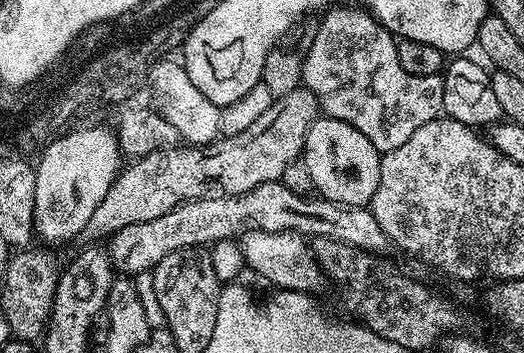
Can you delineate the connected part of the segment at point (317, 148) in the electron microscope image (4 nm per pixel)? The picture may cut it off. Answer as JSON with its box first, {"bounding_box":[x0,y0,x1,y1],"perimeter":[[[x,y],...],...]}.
{"bounding_box":[302,116,381,207],"perimeter":[[[327,116],[318,117],[310,127],[309,132],[306,134],[302,153],[306,169],[310,171],[313,191],[319,197],[328,198],[331,202],[337,202],[339,206],[367,207],[371,203],[374,192],[378,188],[381,157],[381,151],[376,150],[374,144],[370,144],[370,140],[366,140],[366,136],[362,136],[362,132],[358,132],[358,128],[354,128],[337,118]]]}

